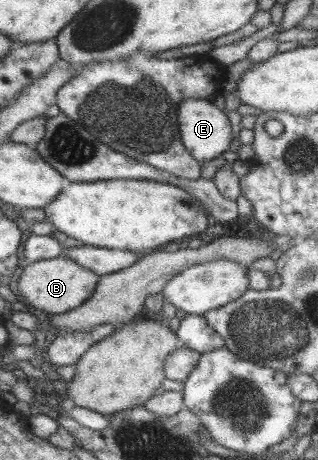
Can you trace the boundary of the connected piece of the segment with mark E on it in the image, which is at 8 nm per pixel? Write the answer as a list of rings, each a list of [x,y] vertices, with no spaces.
[[[182,98],[179,101],[178,112],[179,134],[183,146],[188,153],[195,156],[196,161],[202,165],[222,155],[227,150],[232,137],[230,136],[230,124],[224,112],[214,106],[207,99]]]

